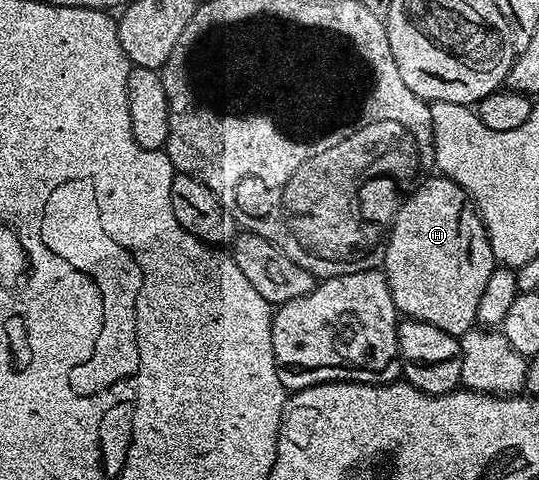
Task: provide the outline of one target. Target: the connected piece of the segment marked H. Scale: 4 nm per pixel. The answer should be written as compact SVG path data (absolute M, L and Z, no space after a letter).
M441 174L431 175L422 181L402 201L396 218L390 226L386 242L384 271L392 294L392 302L403 317L423 320L448 334L461 338L466 331L475 327L477 306L483 297L484 286L488 284L496 261L492 254L490 240L481 214L474 207L462 187Z

